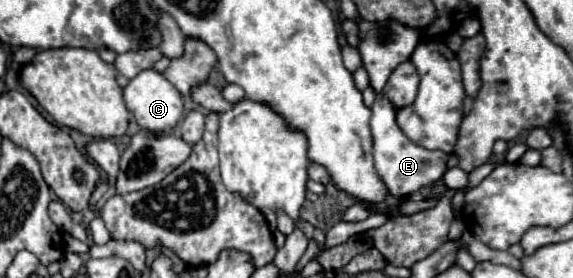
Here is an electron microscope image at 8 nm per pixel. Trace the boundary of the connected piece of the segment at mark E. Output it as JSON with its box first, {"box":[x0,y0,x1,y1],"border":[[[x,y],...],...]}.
{"box":[370,60,448,200],"border":[[[408,60],[408,62],[402,62],[390,74],[384,90],[376,96],[376,102],[372,106],[370,130],[372,130],[372,140],[374,140],[374,166],[376,166],[378,176],[386,184],[388,192],[398,200],[404,200],[412,192],[420,190],[422,186],[432,184],[438,178],[442,178],[446,172],[446,162],[448,162],[448,154],[444,154],[440,150],[426,150],[426,148],[420,148],[414,142],[410,142],[402,134],[402,130],[396,122],[396,110],[412,104],[416,98],[416,92],[418,92],[418,72],[416,72],[414,64]]]}

